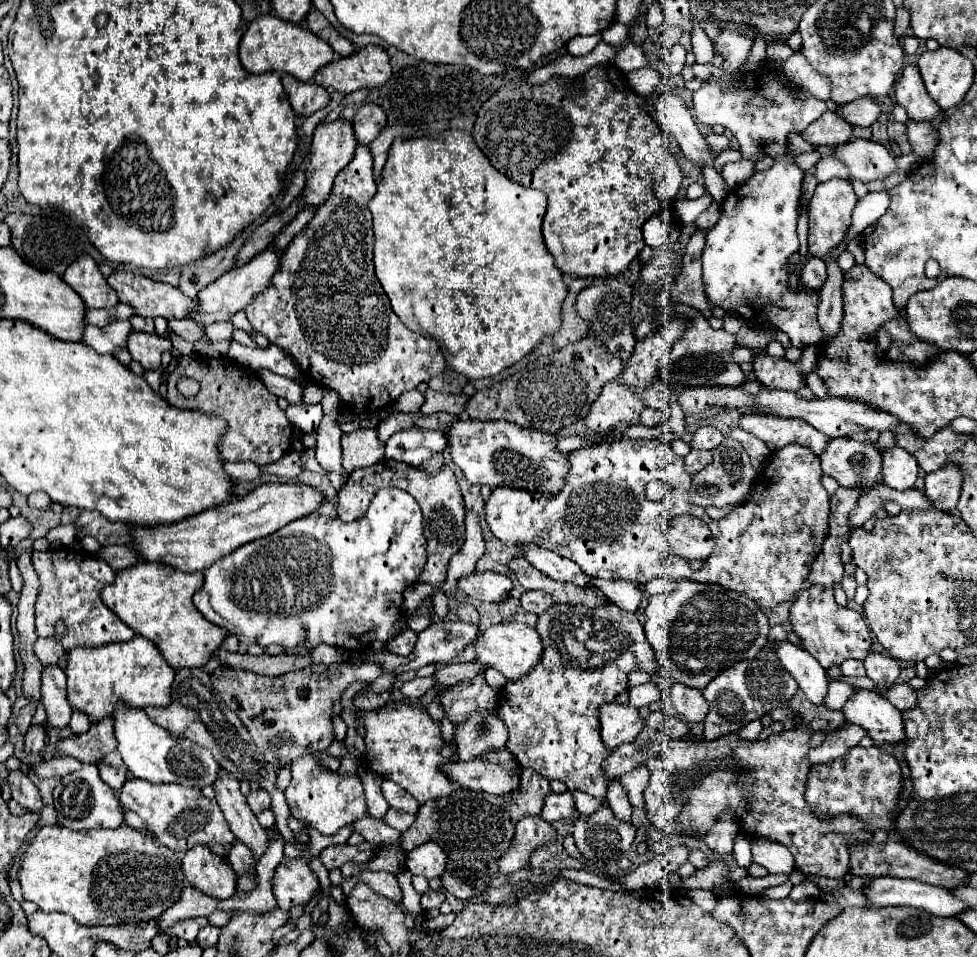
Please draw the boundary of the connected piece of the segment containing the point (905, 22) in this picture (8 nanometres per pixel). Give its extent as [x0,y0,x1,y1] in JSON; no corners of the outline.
[895,6,909,38]

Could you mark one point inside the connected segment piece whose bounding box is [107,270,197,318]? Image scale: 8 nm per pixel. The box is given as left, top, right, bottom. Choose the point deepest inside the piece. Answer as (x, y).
(151, 299)

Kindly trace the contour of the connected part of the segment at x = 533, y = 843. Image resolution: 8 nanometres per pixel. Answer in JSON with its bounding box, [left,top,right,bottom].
[499,816,555,874]

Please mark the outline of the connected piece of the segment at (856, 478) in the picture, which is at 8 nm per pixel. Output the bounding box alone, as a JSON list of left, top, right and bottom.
[821,438,881,494]

